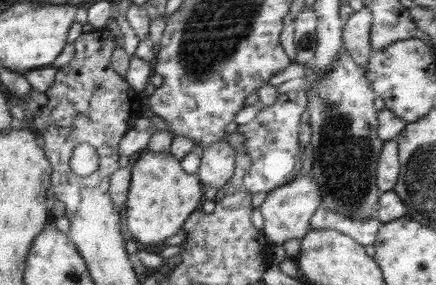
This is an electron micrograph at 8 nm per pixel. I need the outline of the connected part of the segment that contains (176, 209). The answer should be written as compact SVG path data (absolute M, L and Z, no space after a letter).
M143 150L133 163L133 185L126 203L128 229L133 239L157 249L165 239L179 233L189 217L197 212L197 206L205 199L205 186L196 175L185 173L177 158L167 151Z

